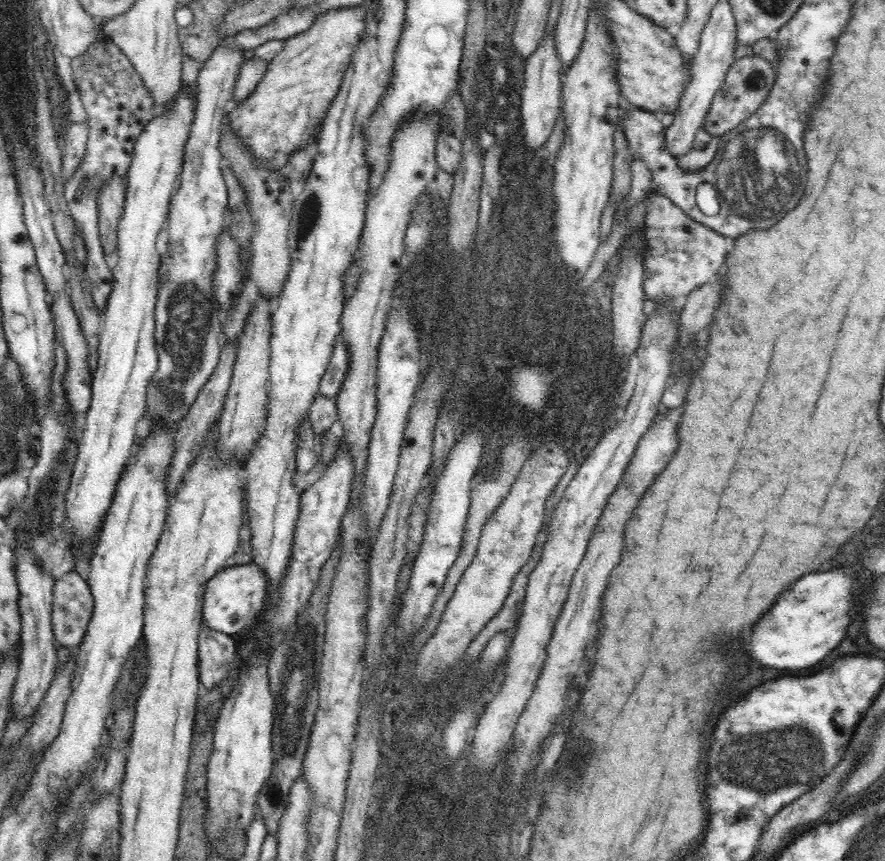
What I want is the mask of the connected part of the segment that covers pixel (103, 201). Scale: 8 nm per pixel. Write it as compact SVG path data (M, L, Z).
M112 175L97 196L100 240L106 257L117 252L118 223L125 207L126 191L122 176Z

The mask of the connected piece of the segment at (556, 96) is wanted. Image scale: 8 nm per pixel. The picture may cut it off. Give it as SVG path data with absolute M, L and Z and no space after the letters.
M546 33L540 40L538 48L525 61L524 86L521 88L521 107L520 114L522 119L522 128L524 130L524 140L528 148L538 150L544 146L550 138L550 133L556 124L561 105L561 80L562 61L558 57L555 45L555 33L548 36Z

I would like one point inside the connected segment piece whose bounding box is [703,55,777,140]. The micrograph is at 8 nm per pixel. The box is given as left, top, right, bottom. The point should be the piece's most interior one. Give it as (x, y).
(748, 82)

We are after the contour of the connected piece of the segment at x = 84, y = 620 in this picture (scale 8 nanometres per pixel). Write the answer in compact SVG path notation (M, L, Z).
M74 570L55 580L53 586L54 603L52 607L52 632L54 633L54 646L66 646L70 650L82 642L93 615L93 594L89 584Z

